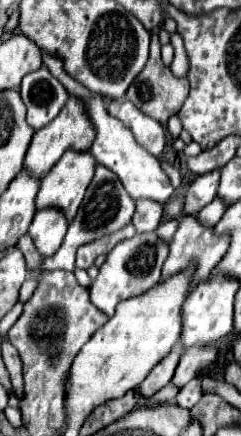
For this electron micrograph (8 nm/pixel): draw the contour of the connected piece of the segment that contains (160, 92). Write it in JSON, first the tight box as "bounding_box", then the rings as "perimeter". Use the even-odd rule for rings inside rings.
{"bounding_box":[125,34,189,124],"perimeter":[[[153,34],[151,36],[151,52],[149,52],[149,60],[143,68],[143,72],[135,78],[135,82],[131,84],[131,88],[127,90],[125,98],[129,102],[133,102],[143,114],[151,116],[153,120],[159,120],[161,124],[165,124],[173,114],[177,114],[177,110],[183,106],[183,100],[187,98],[189,92],[189,80],[187,78],[177,78],[173,76],[173,72],[169,70],[169,66],[165,66],[161,62],[161,44],[159,44],[159,36]]]}

